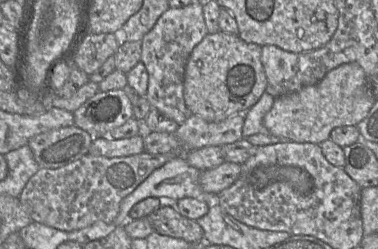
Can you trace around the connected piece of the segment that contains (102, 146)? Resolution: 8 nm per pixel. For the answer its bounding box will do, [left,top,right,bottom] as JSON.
[88,132,144,158]

